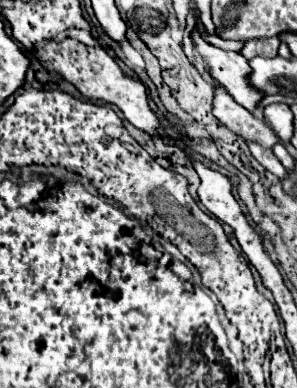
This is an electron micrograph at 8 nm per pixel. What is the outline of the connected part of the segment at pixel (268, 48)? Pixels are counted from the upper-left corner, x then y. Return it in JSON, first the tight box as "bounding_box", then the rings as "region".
{"bounding_box":[242,38,280,60],"region":[[[258,38],[258,40],[250,40],[244,44],[242,54],[250,60],[254,56],[264,56],[264,58],[272,58],[278,56],[278,46],[280,46],[280,38]]]}

